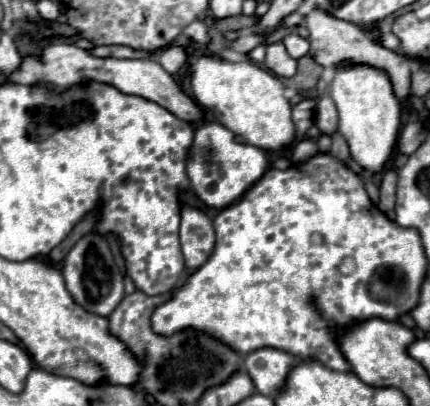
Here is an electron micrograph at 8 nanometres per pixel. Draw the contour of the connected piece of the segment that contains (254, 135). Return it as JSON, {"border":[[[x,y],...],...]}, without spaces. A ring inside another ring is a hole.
{"border":[[[197,56],[191,66],[191,92],[195,102],[213,112],[215,118],[229,128],[237,140],[253,144],[265,152],[283,150],[295,140],[295,124],[291,120],[291,104],[283,96],[285,86],[271,72],[251,62],[231,62],[221,56]]]}

